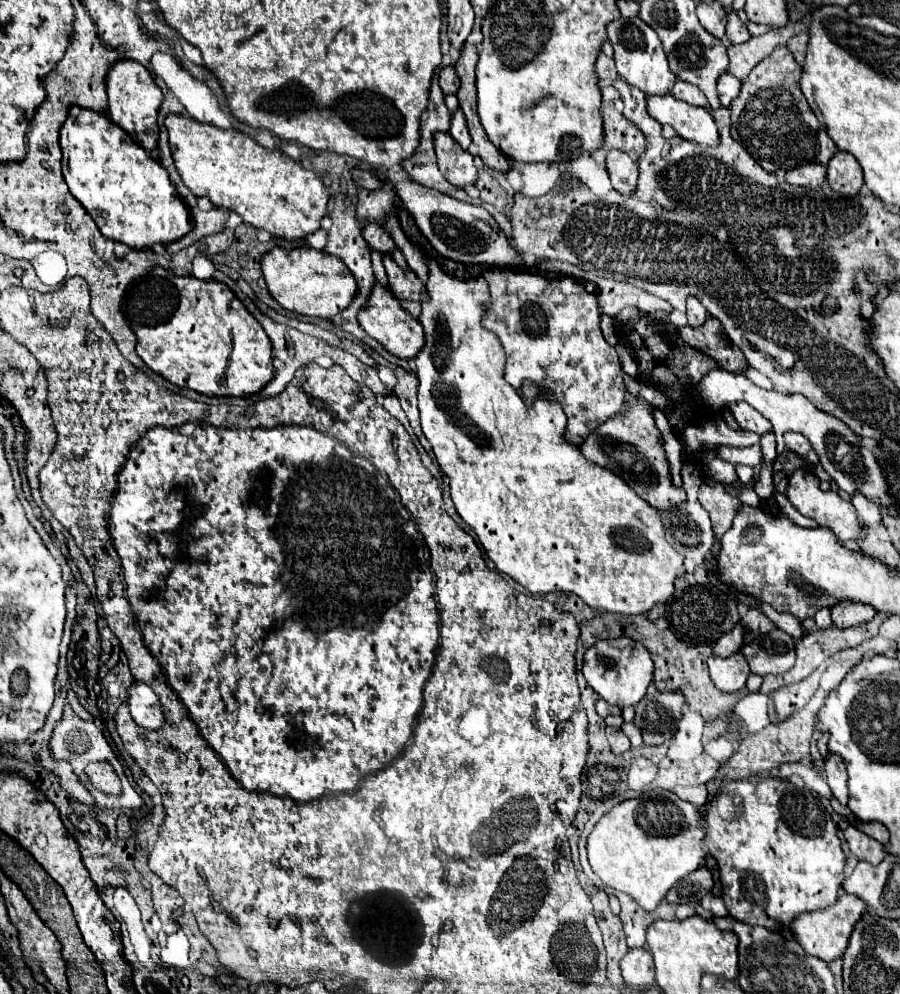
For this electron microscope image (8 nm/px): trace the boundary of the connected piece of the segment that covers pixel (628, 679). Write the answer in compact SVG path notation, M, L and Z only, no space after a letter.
M603 639L585 653L583 675L599 697L603 697L609 705L617 705L623 709L629 705L637 705L641 697L645 697L645 691L653 681L653 661L649 651L635 639Z

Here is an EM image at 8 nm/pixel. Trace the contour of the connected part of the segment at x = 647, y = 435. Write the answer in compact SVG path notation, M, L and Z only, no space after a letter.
M639 399L635 405L629 405L623 413L613 415L611 419L607 419L607 423L591 431L591 435L581 445L581 451L589 461L607 467L609 471L619 475L651 507L659 511L679 505L685 499L685 491L673 485L669 463L661 445L661 431L657 429L651 407L645 399Z

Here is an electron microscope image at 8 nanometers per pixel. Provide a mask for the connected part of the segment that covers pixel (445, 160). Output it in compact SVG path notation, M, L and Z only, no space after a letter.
M435 133L437 165L443 177L455 185L465 187L477 181L477 167L473 165L473 155L463 151L449 133Z

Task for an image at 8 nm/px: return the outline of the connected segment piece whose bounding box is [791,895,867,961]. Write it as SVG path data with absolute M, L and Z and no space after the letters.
M843 895L843 897L837 899L837 903L833 903L831 907L827 907L823 911L809 911L809 913L803 913L803 915L795 917L793 923L791 923L793 937L813 957L819 957L823 961L839 959L843 955L847 943L849 943L849 937L851 937L851 931L853 931L855 923L863 917L865 909L867 907L859 897Z

